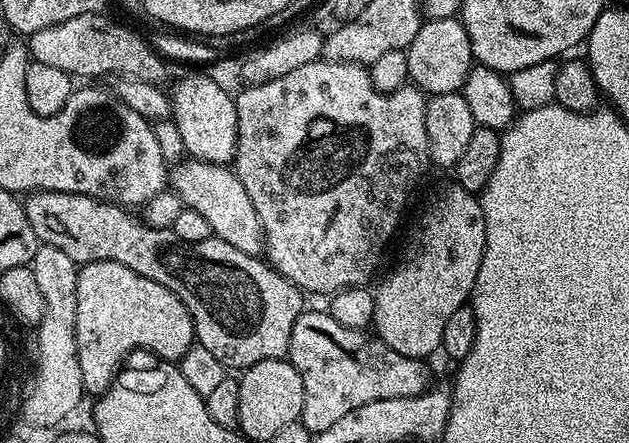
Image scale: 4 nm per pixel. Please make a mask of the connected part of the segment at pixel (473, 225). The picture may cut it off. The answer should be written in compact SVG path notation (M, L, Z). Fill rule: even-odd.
M448 182L447 191L443 191L431 203L431 208L423 215L423 224L419 227L419 232L415 235L415 243L411 243L407 247L407 252L403 255L403 260L388 273L383 279L380 287L374 288L375 292L375 321L373 331L377 338L385 345L389 345L389 349L397 349L397 353L401 353L405 357L413 357L414 359L426 360L427 355L431 355L434 351L438 352L443 345L443 334L445 333L445 324L448 323L449 317L453 317L453 313L457 313L457 309L468 306L471 298L471 290L477 281L477 269L481 269L481 257L485 253L485 213L483 212L483 204L472 192L466 191L460 187L458 183Z

